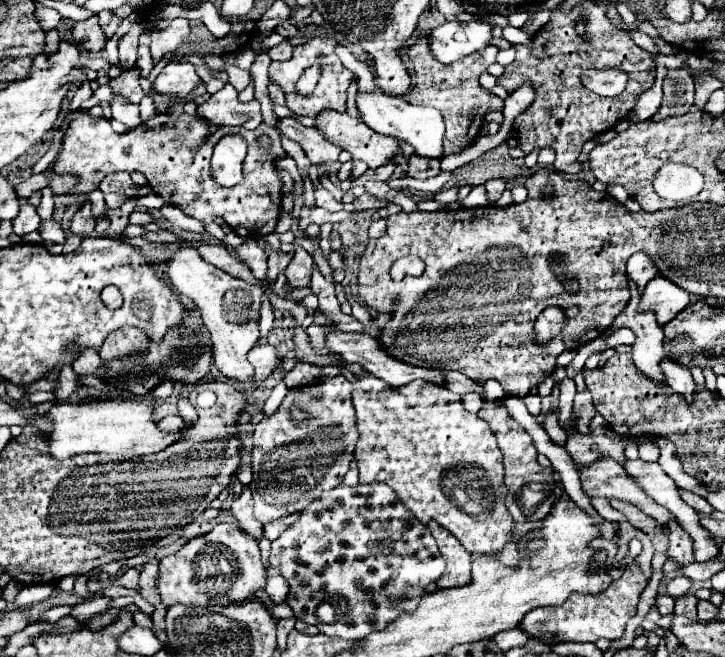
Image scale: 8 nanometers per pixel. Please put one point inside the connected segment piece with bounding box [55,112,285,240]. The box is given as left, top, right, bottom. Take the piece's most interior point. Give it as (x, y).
(173, 154)

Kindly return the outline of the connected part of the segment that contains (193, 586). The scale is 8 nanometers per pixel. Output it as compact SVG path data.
M187 544L177 554L161 560L161 580L157 588L165 606L205 606L205 594L201 594L201 590L197 590L197 582L193 582L193 558L197 558L197 550L199 548L193 550Z

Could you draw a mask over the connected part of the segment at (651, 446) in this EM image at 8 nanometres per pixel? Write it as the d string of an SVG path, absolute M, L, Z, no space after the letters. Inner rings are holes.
M645 442L639 446L639 458L643 462L657 462L659 458L659 448L655 442Z

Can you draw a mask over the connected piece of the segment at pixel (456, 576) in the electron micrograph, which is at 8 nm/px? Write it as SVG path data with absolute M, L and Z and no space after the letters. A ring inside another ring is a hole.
M437 530L435 536L437 536L437 542L441 542L439 546L441 546L441 554L447 562L447 570L433 586L427 588L427 592L469 584L471 582L471 572L469 572L471 560L463 556L463 550L459 550L461 544L457 542L457 538L453 538L447 530ZM441 534L443 534L443 538L439 538Z

